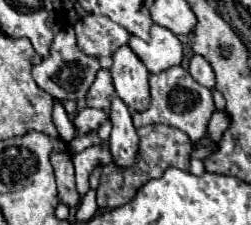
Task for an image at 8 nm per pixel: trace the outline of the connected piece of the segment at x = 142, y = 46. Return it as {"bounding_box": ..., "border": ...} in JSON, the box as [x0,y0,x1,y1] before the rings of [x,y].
{"bounding_box":[129,25,183,73],"border":[[[161,25],[151,27],[151,39],[143,41],[139,37],[129,39],[133,53],[145,63],[149,73],[161,73],[173,65],[181,63],[183,47],[175,33]]]}

